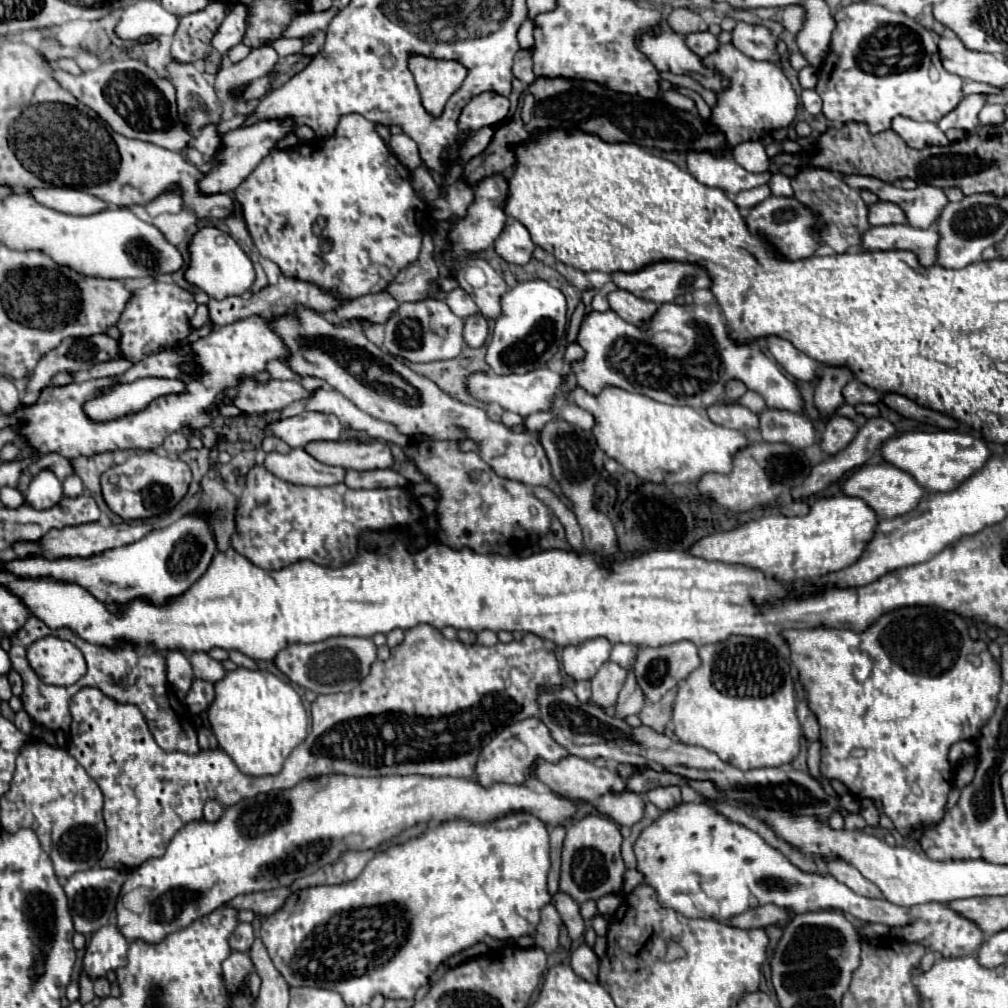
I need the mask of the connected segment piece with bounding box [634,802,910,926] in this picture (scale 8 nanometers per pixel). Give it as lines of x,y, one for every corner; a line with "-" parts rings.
706,802
678,804
666,810
658,820
654,820
650,826
642,830
642,834
634,842
634,854
638,860
638,872
644,876
644,884
656,890
662,906
668,906
668,894
692,892
692,872
694,872
696,876
702,876
704,880
708,880
704,884
708,886
708,892
712,888
712,894
722,898
722,920
770,902
792,914
810,912
810,910
842,910
844,914
852,914
854,918
862,922
878,922
886,926
906,926
910,922
908,908
894,906
888,900
872,900
872,898
858,896
846,884
838,882
832,874
826,874
826,872
816,874
816,872
800,870
780,850
772,848
760,834
748,830
746,826
738,822
728,820
724,814
720,814
714,806

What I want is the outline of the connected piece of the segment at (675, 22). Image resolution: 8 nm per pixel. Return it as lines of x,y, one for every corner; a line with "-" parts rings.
674,8
668,16
666,16
666,24
676,32
676,34
690,34
690,32
700,32
706,30
704,20
690,8

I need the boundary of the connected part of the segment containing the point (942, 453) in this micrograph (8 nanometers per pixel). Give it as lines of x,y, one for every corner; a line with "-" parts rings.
906,432
886,440
880,446
880,454
888,464
906,470
922,488
928,492
950,492
954,486
962,484
970,474
978,472
986,458
990,458
990,450
982,438
976,438
966,432

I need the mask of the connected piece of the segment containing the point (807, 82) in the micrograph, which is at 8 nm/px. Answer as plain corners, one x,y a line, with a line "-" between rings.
804,66
798,74
798,80
800,80
802,88
814,88
816,86
816,70
812,66

